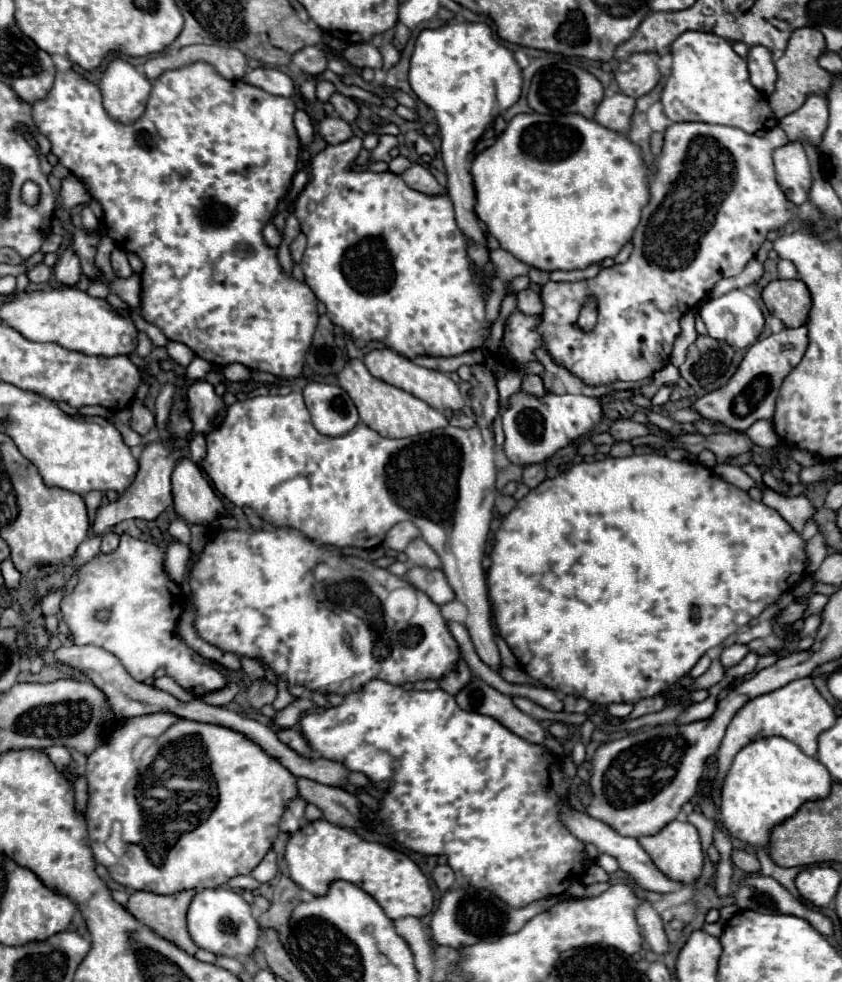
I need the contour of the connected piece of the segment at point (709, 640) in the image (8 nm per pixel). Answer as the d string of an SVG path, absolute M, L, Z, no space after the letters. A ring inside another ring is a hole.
M660 453L633 454L621 459L605 457L601 461L575 463L571 469L561 471L557 477L545 479L521 501L517 501L515 509L507 517L503 517L499 529L495 531L491 567L487 569L487 589L489 601L493 605L497 631L507 641L513 655L529 677L553 691L583 697L599 707L607 707L611 703L635 705L645 697L665 693L673 683L685 677L709 649L721 645L737 629L749 625L751 619L759 617L769 605L773 605L783 593L787 593L789 587L799 583L801 573L805 575L809 563L805 545L807 543L803 541L803 537L793 531L793 527L775 509L763 505L761 501L753 501L747 491L741 491L735 485L723 481L719 475L709 473L709 469L701 463L689 459L673 461ZM694 606L698 609L696 620L692 619L691 611Z

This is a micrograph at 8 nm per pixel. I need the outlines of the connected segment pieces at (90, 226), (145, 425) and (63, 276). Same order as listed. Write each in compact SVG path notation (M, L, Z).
M85 207L85 209L81 211L81 217L83 217L83 231L95 233L95 229L97 229L97 225L99 225L99 219L93 215L91 207Z
M135 401L131 409L133 409L133 419L131 419L133 431L137 431L139 435L145 435L149 429L155 427L155 417L151 415L151 411L143 403Z
M69 245L55 265L55 277L63 285L75 285L79 281L79 275L81 275L81 267L77 267L77 253Z

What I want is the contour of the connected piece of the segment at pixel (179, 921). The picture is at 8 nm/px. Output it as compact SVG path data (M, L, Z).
M195 889L181 891L175 895L155 895L147 891L135 891L129 897L127 911L141 923L151 927L157 935L173 941L185 953L195 955L197 945L187 933L187 909L191 899L197 895Z

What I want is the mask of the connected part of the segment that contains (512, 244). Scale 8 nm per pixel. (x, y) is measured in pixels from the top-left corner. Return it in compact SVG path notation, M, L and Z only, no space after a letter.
M529 113L529 115L517 115L507 123L507 129L497 137L497 141L487 147L483 153L479 153L471 165L471 175L475 183L475 193L477 193L477 205L475 213L477 217L487 225L489 235L493 235L501 249L509 251L515 259L523 261L529 267L541 269L541 271L573 271L573 269L585 269L593 263L601 263L607 257L615 257L621 247L631 239L635 227L639 225L641 209L643 203L647 203L647 175L641 159L641 151L637 145L633 145L627 137L617 135L613 131L607 131L605 127L599 127L595 121L583 119L583 115L539 115L539 113Z

